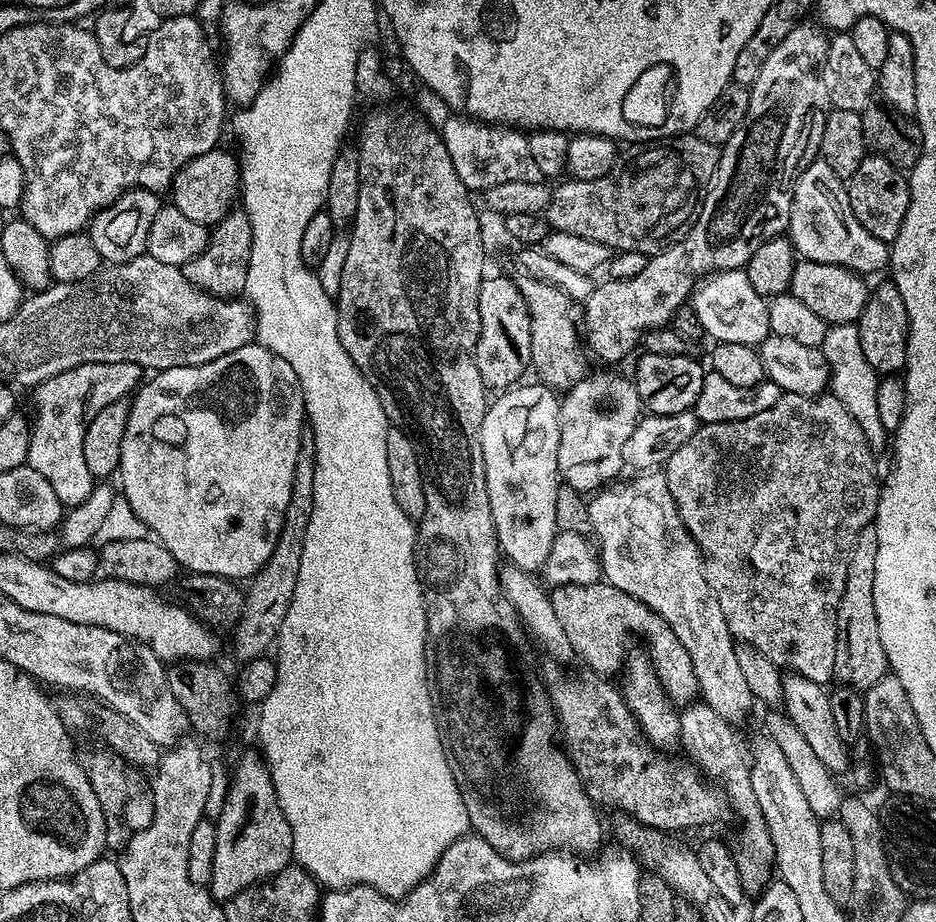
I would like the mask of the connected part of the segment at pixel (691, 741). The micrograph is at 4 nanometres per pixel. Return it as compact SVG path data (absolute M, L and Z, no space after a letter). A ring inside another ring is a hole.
M693 702L687 707L683 709L683 711L680 712L680 744L682 745L682 748L685 748L686 751L689 752L691 759L695 762L696 766L700 769L702 769L719 787L722 789L725 796L728 798L728 806L729 809L733 813L736 812L738 815L740 815L740 848L738 855L736 857L736 865L738 866L738 870L740 871L740 881L742 882L742 886L744 887L745 893L748 894L759 894L764 891L765 888L768 887L770 881L773 879L774 876L774 865L776 862L776 855L774 854L774 842L770 838L770 830L766 826L766 818L762 814L762 806L758 806L758 798L754 795L754 782L752 781L752 765L750 763L749 757L746 755L746 748L744 752L744 744L742 741L740 741L740 736L737 731L737 729L734 727L734 725L728 721L726 718L722 718L722 714L718 714L718 710L714 710L709 704L703 703L703 702Z

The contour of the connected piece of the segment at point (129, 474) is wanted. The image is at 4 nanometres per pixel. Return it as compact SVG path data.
M253 342L230 354L222 354L222 358L214 358L214 362L198 366L161 368L153 376L156 376L153 380L145 379L139 385L135 393L136 398L133 397L130 402L128 425L122 440L122 458L118 469L118 477L120 476L120 482L124 486L122 496L128 500L145 529L164 544L170 554L174 554L181 569L188 568L184 570L201 576L221 576L233 582L241 582L240 580L244 579L247 581L266 566L267 560L278 546L280 535L284 532L284 520L288 517L290 494L294 486L294 466L298 466L300 436L306 430L304 391L300 389L298 374L294 374L294 366L290 366L290 362Z

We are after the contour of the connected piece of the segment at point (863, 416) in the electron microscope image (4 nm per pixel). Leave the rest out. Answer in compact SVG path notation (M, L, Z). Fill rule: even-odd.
M856 324L831 325L825 335L822 351L828 363L831 395L836 396L838 402L842 402L842 406L846 406L846 410L850 410L854 422L858 422L858 426L862 426L862 434L866 434L866 442L871 444L873 449L880 450L880 447L887 440L889 443L890 433L882 426L882 417L878 414L878 386L880 380L878 379L878 373L870 366L870 362L866 362L866 354L862 354L859 327Z

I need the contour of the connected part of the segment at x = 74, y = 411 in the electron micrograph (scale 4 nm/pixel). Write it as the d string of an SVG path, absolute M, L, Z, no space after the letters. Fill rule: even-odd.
M98 362L97 364L83 364L74 370L66 370L49 380L43 380L41 384L31 389L30 396L36 403L36 420L31 421L32 437L30 438L30 454L27 467L38 470L50 486L54 486L54 492L65 506L75 506L86 502L90 498L94 487L94 477L90 469L86 467L86 458L82 455L82 442L90 422L110 402L125 399L141 383L142 370L137 364L130 362Z

